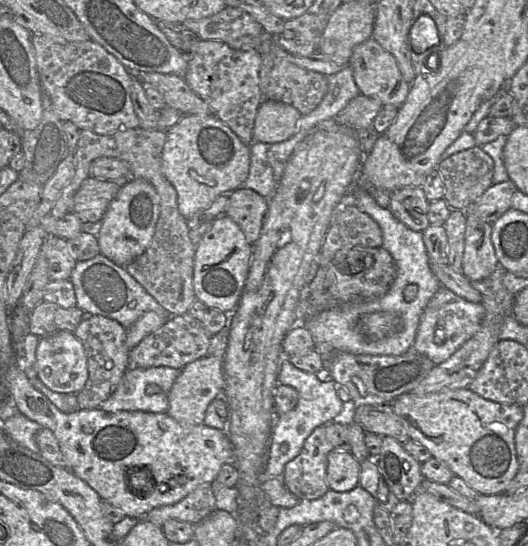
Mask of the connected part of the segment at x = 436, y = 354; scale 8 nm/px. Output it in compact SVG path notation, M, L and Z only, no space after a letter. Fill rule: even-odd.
M441 287L430 299L421 316L412 349L439 365L480 330L484 316L485 308L481 303L469 302L447 287Z

